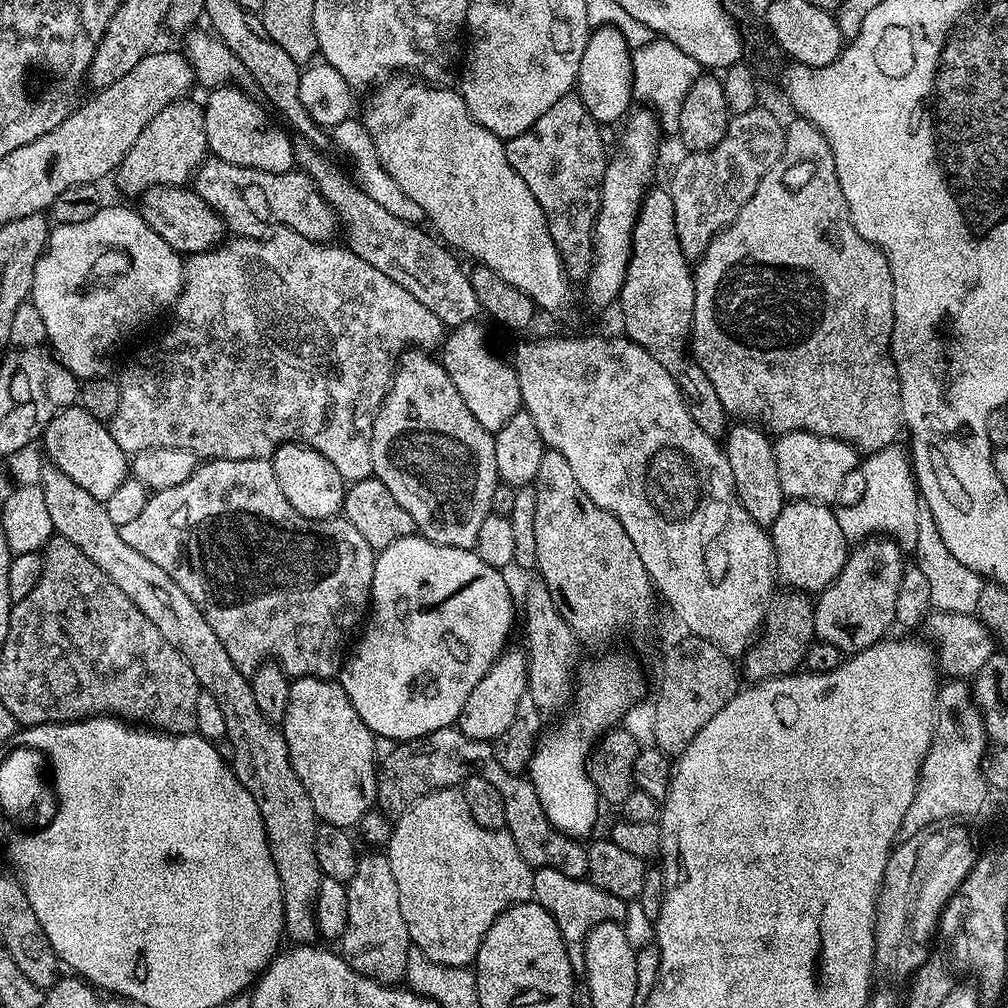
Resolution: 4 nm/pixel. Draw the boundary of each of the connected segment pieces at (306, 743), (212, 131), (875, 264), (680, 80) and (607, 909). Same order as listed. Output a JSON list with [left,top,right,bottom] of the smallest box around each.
[[282,677,376,830],[203,87,296,172],[690,118,902,454],[632,38,701,129],[532,868,627,970]]

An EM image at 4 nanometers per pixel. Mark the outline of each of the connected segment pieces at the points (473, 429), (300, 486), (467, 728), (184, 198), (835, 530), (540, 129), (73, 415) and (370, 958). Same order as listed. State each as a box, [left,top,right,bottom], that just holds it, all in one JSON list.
[[372,347,498,549],[270,444,346,520],[458,650,528,741],[138,184,226,254],[770,500,850,594],[506,95,610,282],[42,406,130,502],[338,850,413,985]]

